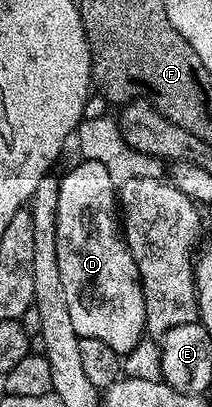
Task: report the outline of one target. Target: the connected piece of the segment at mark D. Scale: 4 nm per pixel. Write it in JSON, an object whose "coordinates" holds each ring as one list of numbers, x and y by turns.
{"coordinates":[[88,160,78,161,78,166,73,166,65,175,59,178,59,208,57,209,57,219,55,220,55,252,59,258,59,277,63,279,63,288,67,291,67,308,71,312,71,324,75,328,75,332,83,338,91,340,103,340,103,344,107,344,107,348,111,348,118,356,124,356,131,352,131,348,135,348,135,344,139,344,139,340,146,337,145,329,145,305,143,304,143,288,141,287,141,277,139,276,139,268,135,264,135,260,131,256,129,246,123,237,123,226,119,221,119,194,113,185,107,168,103,168,103,164,95,164]]}

